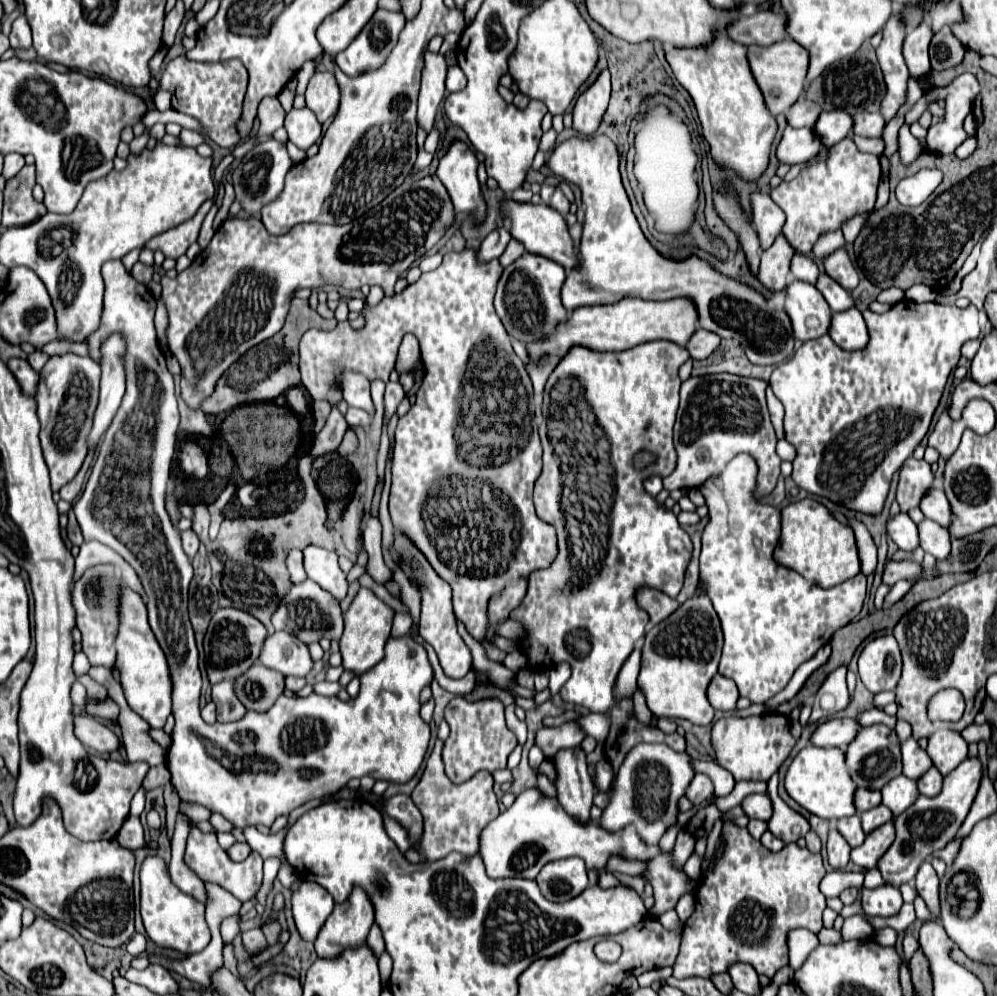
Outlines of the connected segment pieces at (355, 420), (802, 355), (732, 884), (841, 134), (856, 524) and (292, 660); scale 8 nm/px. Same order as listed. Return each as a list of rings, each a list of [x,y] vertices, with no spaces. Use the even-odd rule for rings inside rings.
[[[350,407],[348,409],[348,413],[346,413],[346,421],[348,421],[348,425],[360,425],[360,427],[370,427],[370,423],[372,423],[372,415],[368,415],[366,411],[362,411],[362,409],[354,409],[354,407]]]
[[[906,299],[898,301],[886,313],[872,313],[866,309],[864,317],[870,329],[870,345],[866,345],[866,349],[844,351],[828,335],[806,341],[794,351],[792,359],[774,369],[770,385],[786,409],[786,441],[796,447],[792,473],[796,485],[812,495],[844,505],[846,509],[880,515],[894,473],[928,433],[948,375],[958,365],[962,343],[978,339],[980,325],[978,309],[974,305],[958,309],[956,305],[914,303]]]
[[[724,821],[722,831],[726,835],[724,857],[710,873],[702,875],[696,891],[696,909],[682,931],[682,945],[674,963],[674,977],[712,977],[726,973],[734,963],[748,963],[756,969],[756,973],[772,979],[778,969],[788,965],[788,933],[798,927],[812,933],[822,929],[822,911],[826,909],[826,897],[818,889],[818,883],[826,875],[822,857],[798,847],[796,843],[788,843],[782,851],[772,853],[764,849],[760,841],[754,841],[746,829],[734,827],[730,821]]]
[[[842,111],[822,113],[822,117],[818,117],[818,125],[814,127],[814,131],[822,139],[824,147],[832,147],[832,145],[840,143],[842,139],[850,137],[852,129],[854,129],[854,119]]]
[[[848,518],[848,520],[852,529],[854,529],[862,573],[864,575],[872,575],[874,569],[876,569],[876,545],[874,545],[868,529],[864,527],[862,522],[853,518]]]
[[[282,631],[266,637],[266,645],[262,647],[262,657],[258,661],[274,671],[280,671],[285,678],[285,688],[288,677],[304,679],[314,667],[308,645]]]

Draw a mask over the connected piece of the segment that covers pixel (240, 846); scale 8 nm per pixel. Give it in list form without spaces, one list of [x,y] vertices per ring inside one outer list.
[[[234,843],[230,849],[228,849],[228,855],[232,861],[244,861],[250,853],[250,845],[248,843]]]

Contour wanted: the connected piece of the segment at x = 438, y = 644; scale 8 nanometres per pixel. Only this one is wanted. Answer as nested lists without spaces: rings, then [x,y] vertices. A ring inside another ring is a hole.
[[[400,531],[394,533],[394,543],[392,549],[398,553],[400,557],[400,569],[404,571],[404,575],[418,585],[420,597],[422,597],[422,613],[420,613],[420,635],[436,649],[440,665],[444,669],[444,673],[452,679],[460,679],[472,669],[472,653],[468,649],[468,645],[464,643],[464,639],[458,633],[458,625],[456,625],[456,615],[454,615],[454,607],[452,607],[452,589],[446,581],[442,581],[442,577],[438,577],[438,573],[432,569],[432,565],[428,563],[428,559],[422,555],[422,551]]]

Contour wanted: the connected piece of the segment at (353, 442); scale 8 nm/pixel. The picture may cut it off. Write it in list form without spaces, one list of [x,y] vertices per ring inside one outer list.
[[[348,429],[348,431],[346,431],[346,435],[344,435],[342,445],[340,445],[336,451],[338,451],[342,457],[346,457],[346,455],[356,453],[356,449],[358,449],[358,437],[356,437],[354,429]]]

